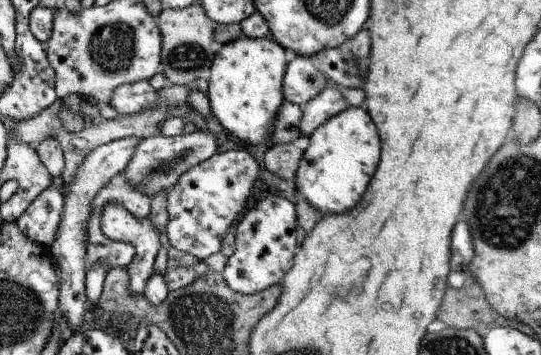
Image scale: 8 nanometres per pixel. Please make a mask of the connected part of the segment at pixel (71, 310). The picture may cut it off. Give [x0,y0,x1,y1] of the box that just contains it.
[51,137,143,332]

